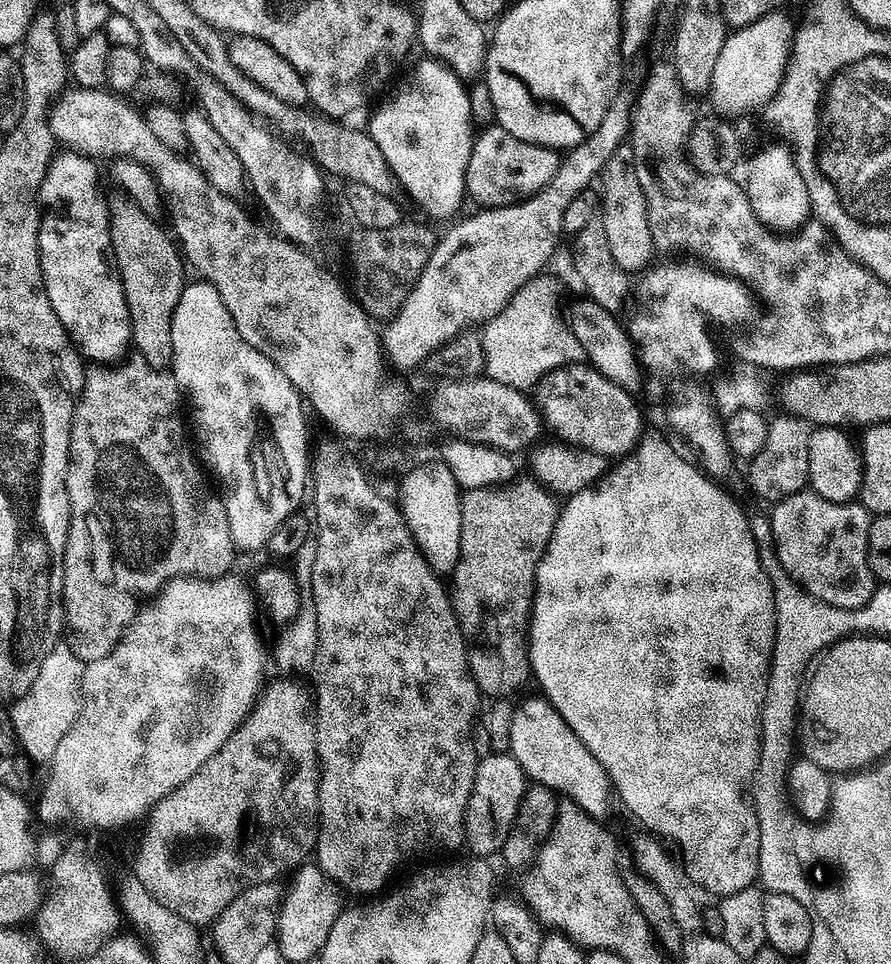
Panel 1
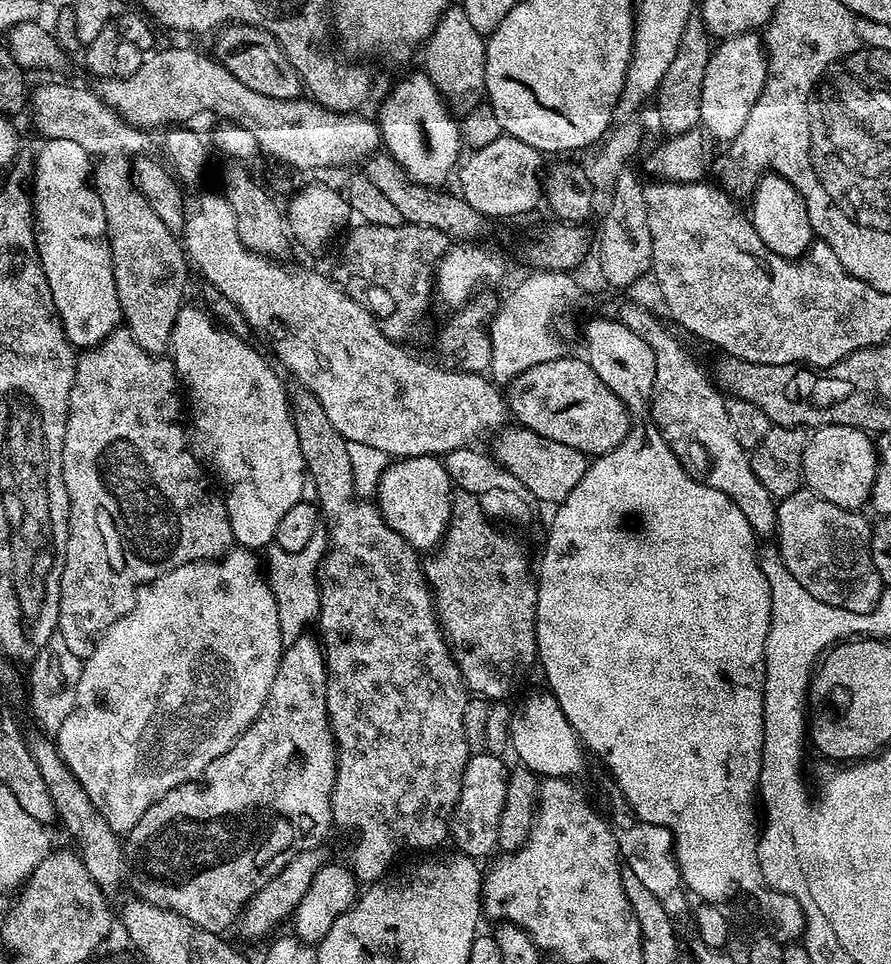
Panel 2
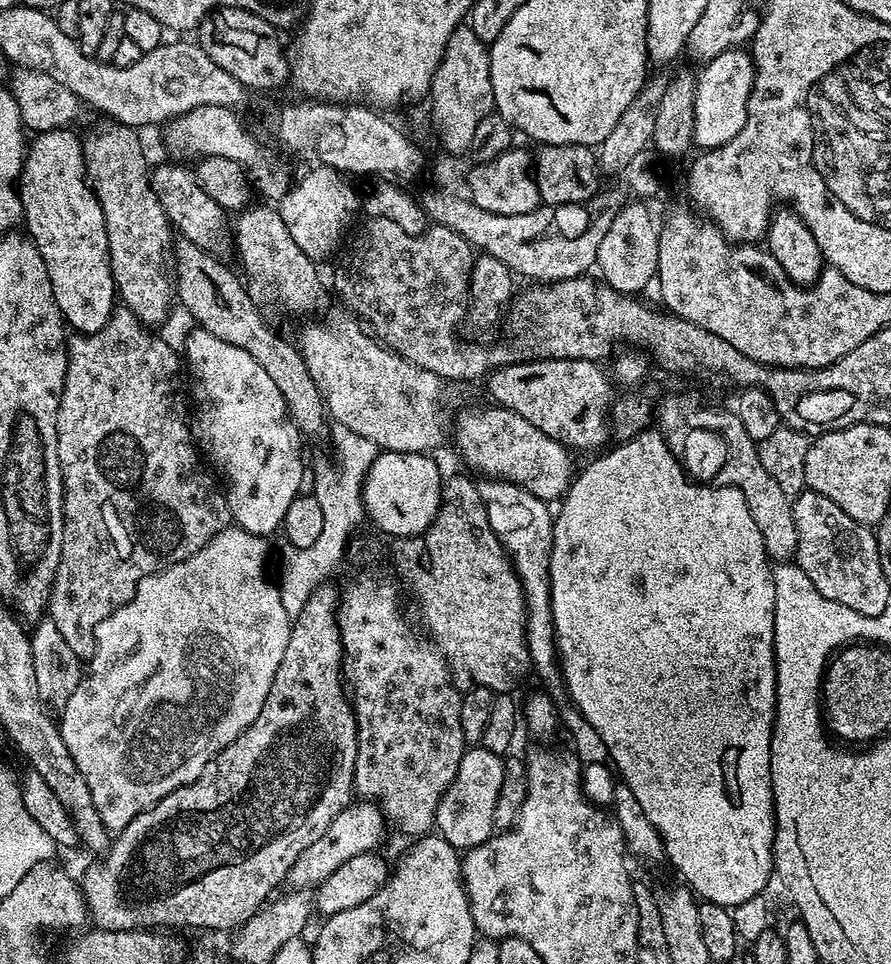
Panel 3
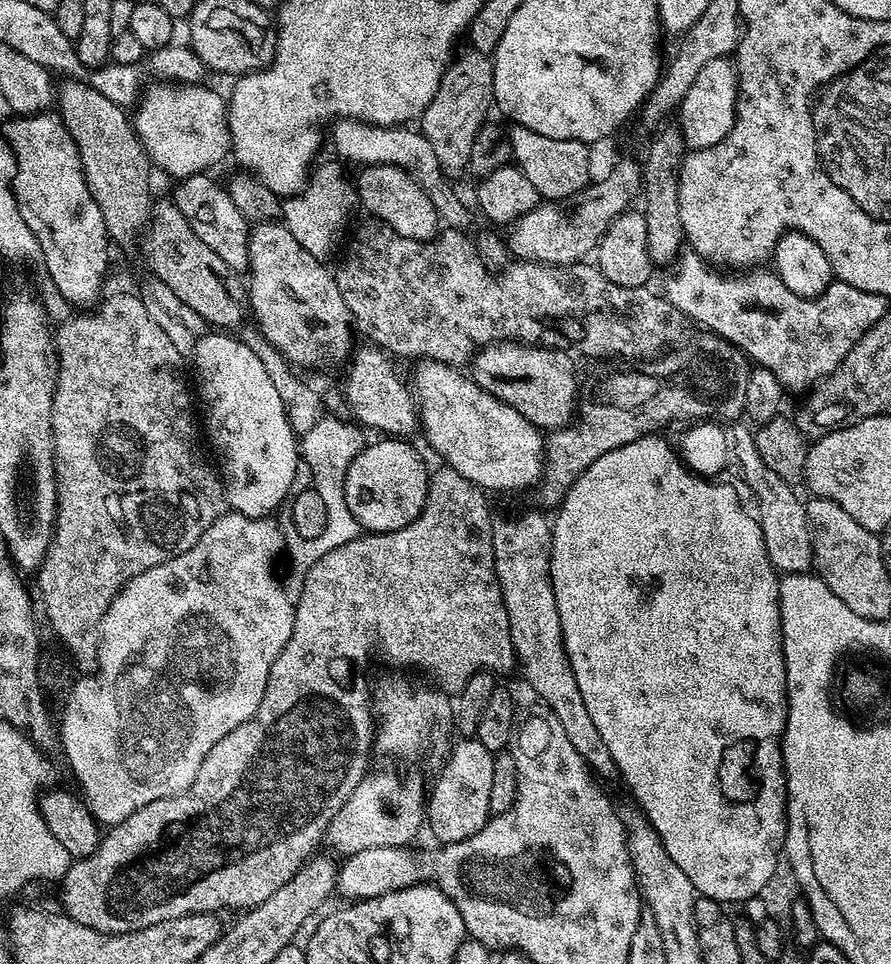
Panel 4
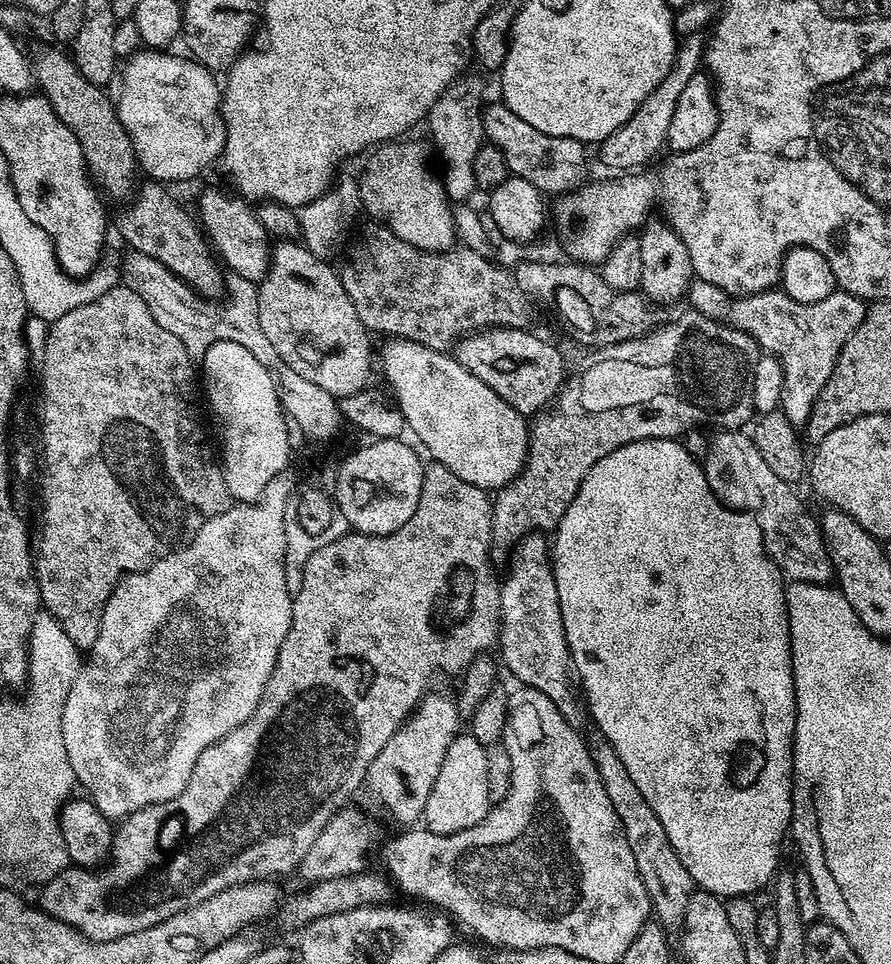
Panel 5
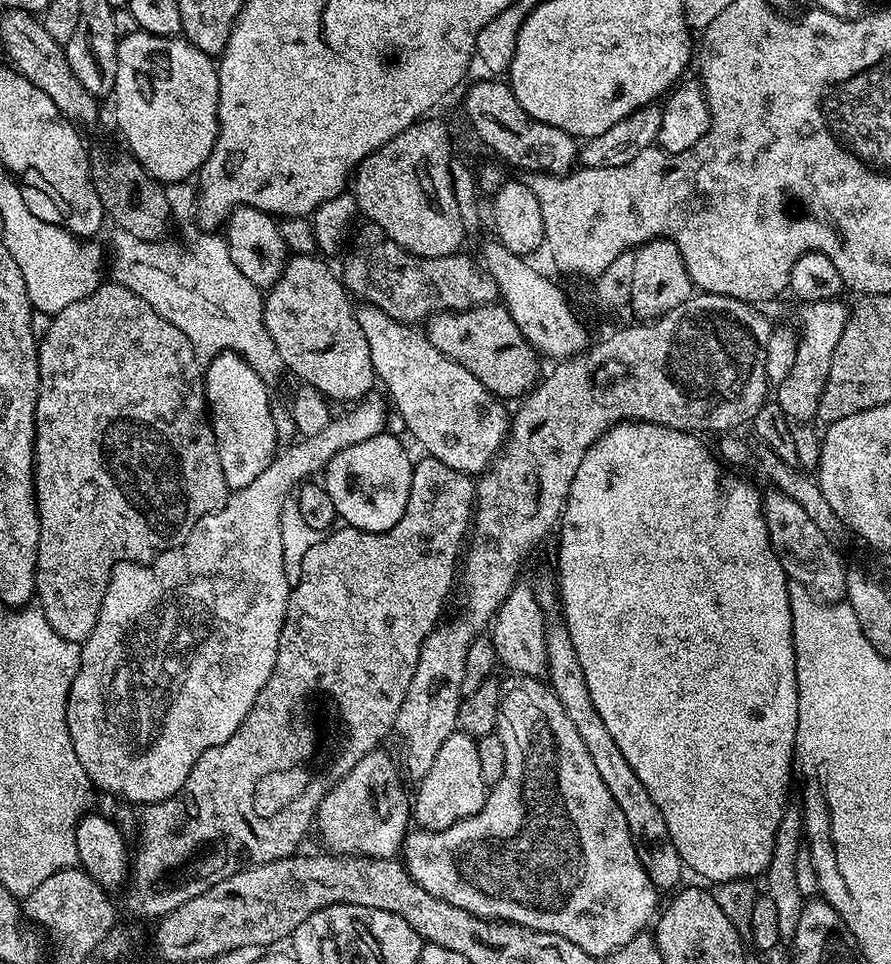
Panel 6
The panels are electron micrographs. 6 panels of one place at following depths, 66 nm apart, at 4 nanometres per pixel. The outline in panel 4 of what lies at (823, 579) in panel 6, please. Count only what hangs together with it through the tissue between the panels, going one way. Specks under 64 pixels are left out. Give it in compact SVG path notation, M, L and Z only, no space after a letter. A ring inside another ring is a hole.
M742 422L736 430L738 454L746 468L746 476L762 498L762 510L756 514L763 534L767 557L776 571L782 574L809 572L813 569L812 532L809 526L807 505L796 494L797 489L771 470L758 453L755 435Z

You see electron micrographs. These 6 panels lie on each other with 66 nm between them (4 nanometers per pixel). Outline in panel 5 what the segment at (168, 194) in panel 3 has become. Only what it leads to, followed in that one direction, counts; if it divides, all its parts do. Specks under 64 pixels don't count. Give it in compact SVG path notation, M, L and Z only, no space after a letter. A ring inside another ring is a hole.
M208 188L201 194L200 205L194 208L194 212L205 237L210 241L215 255L222 261L223 267L233 276L259 282L268 272L270 235L250 207L249 201L232 196L227 196L216 188Z

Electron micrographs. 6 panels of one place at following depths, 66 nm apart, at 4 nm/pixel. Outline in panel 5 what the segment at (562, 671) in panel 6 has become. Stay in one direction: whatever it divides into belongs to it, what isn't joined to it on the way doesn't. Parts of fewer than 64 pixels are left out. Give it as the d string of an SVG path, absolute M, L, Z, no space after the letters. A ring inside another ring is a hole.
M600 742L597 748L591 749L591 754L602 778L602 786L606 786L606 794L610 802L614 802L614 810L618 810L618 818L622 818L624 823L626 842L630 842L630 850L634 853L634 866L638 866L642 886L646 886L646 894L652 903L655 919L669 933L679 933L684 927L686 906L694 891L690 874L686 874L682 858L674 854L674 846L670 846L670 838L666 838L666 830L662 830L658 814L654 814L650 802L642 798L642 790L634 786L634 778L630 778L626 766L622 766L622 758L618 758L611 744Z

